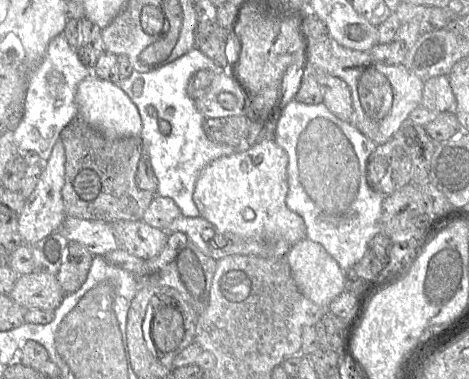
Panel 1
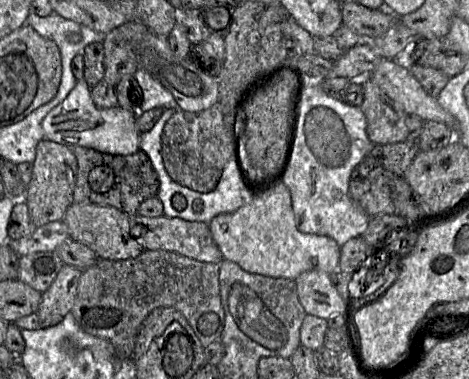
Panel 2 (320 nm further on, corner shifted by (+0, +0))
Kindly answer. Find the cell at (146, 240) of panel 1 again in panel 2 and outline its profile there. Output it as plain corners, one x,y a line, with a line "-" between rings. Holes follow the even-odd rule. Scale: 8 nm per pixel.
72,203
67,209
62,220
66,223
69,229
70,238
92,249
97,254
99,259
125,260
135,258
144,251
143,246
130,234
130,216
116,207
100,206
91,203

